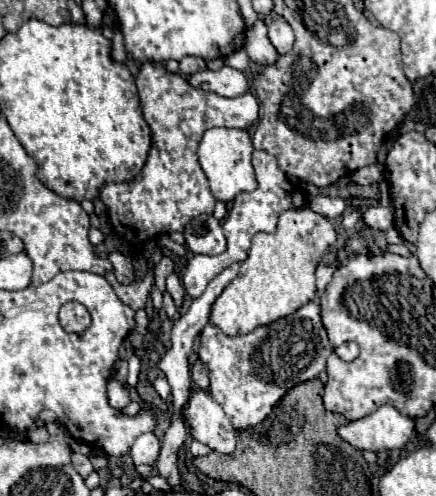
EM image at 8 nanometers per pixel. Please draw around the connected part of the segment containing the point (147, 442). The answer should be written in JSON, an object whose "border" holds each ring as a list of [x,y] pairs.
{"border":[[[154,432],[140,434],[136,438],[136,442],[132,444],[128,454],[136,466],[138,464],[154,464],[158,460],[158,454],[160,454],[160,440],[156,438]]]}

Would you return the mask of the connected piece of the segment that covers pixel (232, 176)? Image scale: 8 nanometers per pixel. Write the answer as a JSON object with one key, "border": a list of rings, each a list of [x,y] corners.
{"border":[[[210,128],[204,132],[200,146],[198,146],[198,160],[200,160],[204,174],[208,176],[210,190],[216,196],[216,200],[230,202],[230,200],[234,200],[234,196],[238,192],[250,192],[258,186],[254,172],[252,172],[252,164],[250,164],[252,152],[254,152],[254,146],[252,146],[252,140],[246,130]]]}

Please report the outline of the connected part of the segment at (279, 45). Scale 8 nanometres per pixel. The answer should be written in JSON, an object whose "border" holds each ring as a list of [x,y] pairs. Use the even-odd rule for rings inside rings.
{"border":[[[272,20],[268,24],[268,38],[272,42],[272,46],[278,50],[278,54],[286,54],[292,50],[292,42],[294,42],[294,32],[290,28],[290,24],[286,20]]]}

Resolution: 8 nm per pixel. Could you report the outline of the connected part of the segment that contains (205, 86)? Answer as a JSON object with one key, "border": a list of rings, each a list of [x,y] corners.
{"border":[[[222,66],[216,72],[212,72],[212,70],[196,72],[188,78],[188,82],[194,88],[216,92],[218,96],[240,96],[240,94],[248,92],[248,82],[246,82],[244,74],[230,66]]]}

